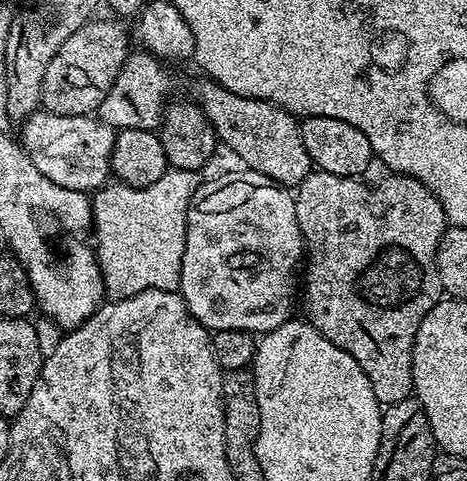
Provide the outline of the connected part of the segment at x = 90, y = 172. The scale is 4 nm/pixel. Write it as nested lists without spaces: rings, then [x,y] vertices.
[[[37,111],[26,118],[19,129],[18,140],[26,155],[30,155],[34,167],[38,167],[50,183],[58,183],[58,187],[66,187],[70,191],[91,194],[109,180],[117,130],[102,123],[99,116]]]

